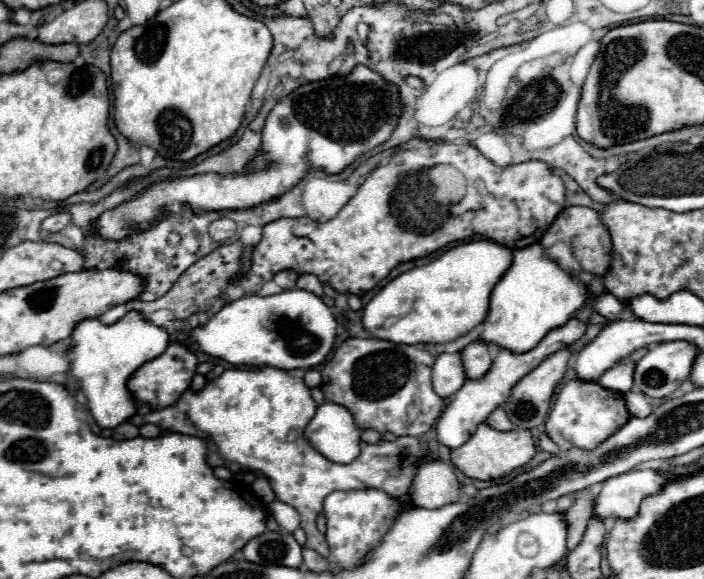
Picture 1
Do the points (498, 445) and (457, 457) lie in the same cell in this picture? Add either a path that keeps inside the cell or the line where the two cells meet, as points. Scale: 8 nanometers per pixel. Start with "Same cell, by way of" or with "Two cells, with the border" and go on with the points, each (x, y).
Same cell, by way of (478, 458)

